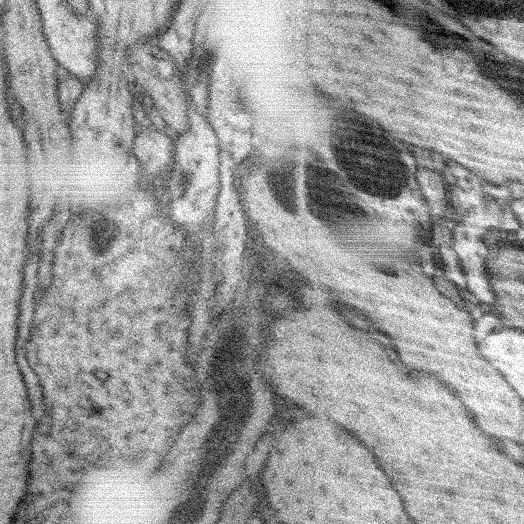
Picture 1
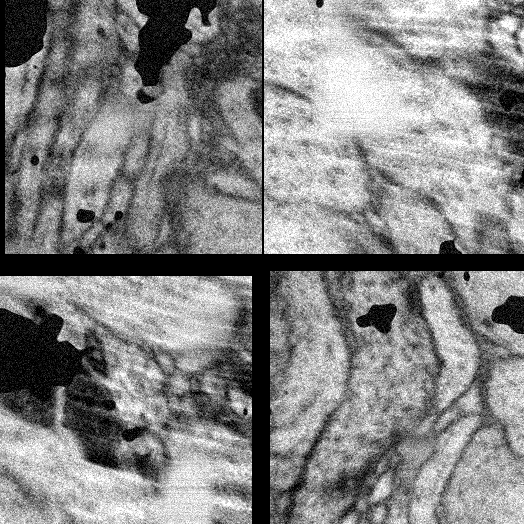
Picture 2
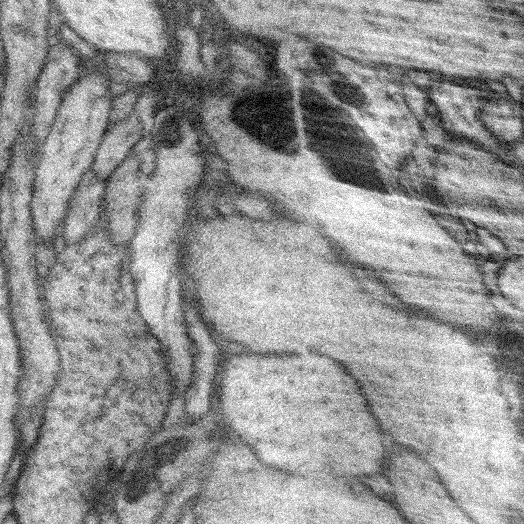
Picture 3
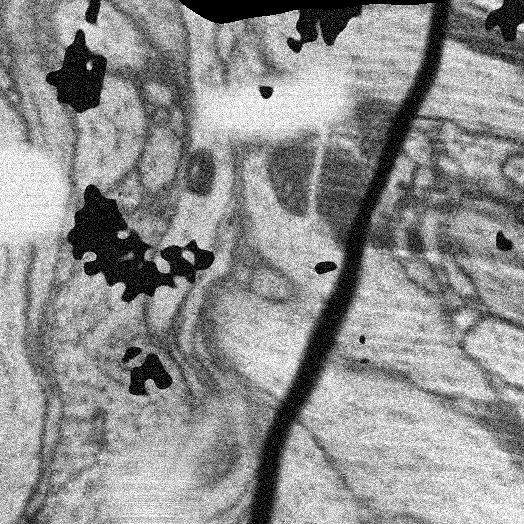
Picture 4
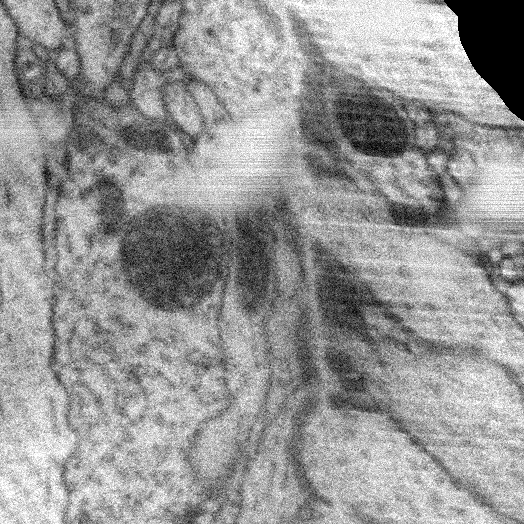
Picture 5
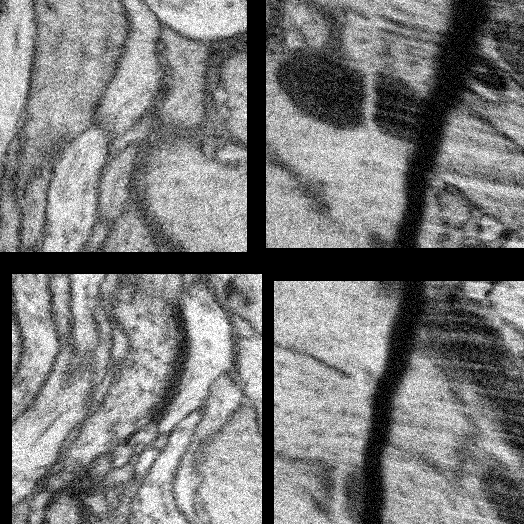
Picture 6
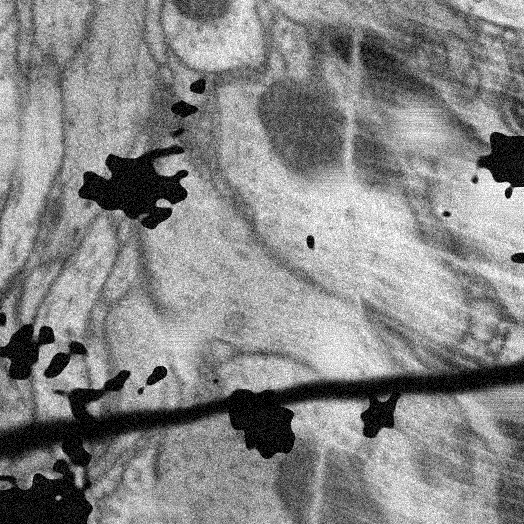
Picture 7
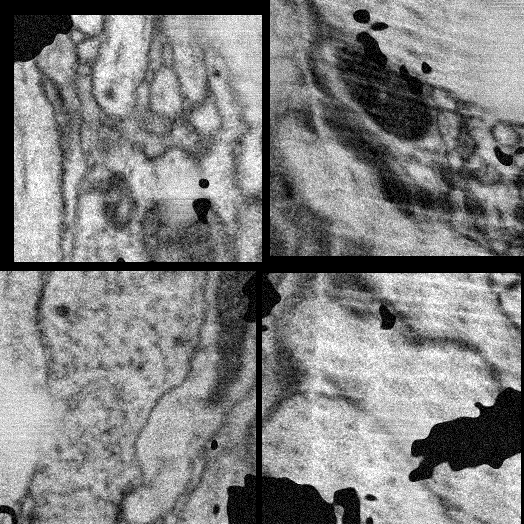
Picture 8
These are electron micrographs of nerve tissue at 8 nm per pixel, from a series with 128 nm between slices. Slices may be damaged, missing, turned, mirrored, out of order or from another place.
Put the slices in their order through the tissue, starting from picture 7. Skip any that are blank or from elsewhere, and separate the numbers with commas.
7, 6, 2, 3, 4, 1, 8, 5

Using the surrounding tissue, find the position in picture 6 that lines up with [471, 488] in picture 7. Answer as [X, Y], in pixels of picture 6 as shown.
[442, 460]

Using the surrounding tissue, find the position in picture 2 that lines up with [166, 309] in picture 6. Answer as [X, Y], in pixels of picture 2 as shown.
[407, 324]

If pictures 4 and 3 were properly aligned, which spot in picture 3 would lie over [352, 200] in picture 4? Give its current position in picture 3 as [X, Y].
[335, 139]

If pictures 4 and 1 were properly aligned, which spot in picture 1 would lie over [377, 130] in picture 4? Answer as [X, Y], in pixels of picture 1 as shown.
[348, 140]

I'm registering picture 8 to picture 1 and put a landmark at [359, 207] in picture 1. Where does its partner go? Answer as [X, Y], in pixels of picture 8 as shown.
[384, 147]

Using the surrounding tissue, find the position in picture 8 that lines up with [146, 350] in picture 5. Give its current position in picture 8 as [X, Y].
[130, 324]

